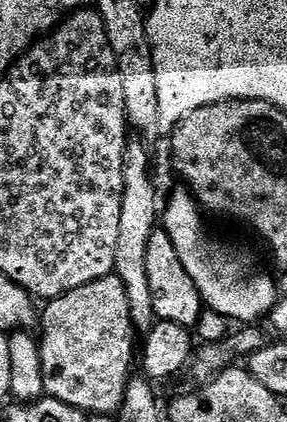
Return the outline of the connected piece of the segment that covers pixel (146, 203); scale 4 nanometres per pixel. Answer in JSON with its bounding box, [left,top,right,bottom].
[113,140,159,331]

